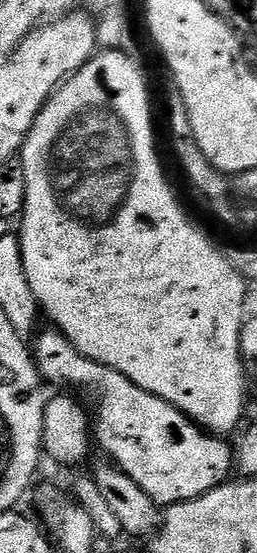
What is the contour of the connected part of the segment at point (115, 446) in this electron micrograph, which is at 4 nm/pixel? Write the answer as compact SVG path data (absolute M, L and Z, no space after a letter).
M41 330L35 336L34 358L40 378L56 389L85 391L92 399L100 399L94 411L94 439L104 446L109 460L138 484L161 508L190 501L210 493L210 489L229 482L234 471L234 451L219 435L197 427L174 405L146 393L122 373L80 355L78 349L58 330Z

